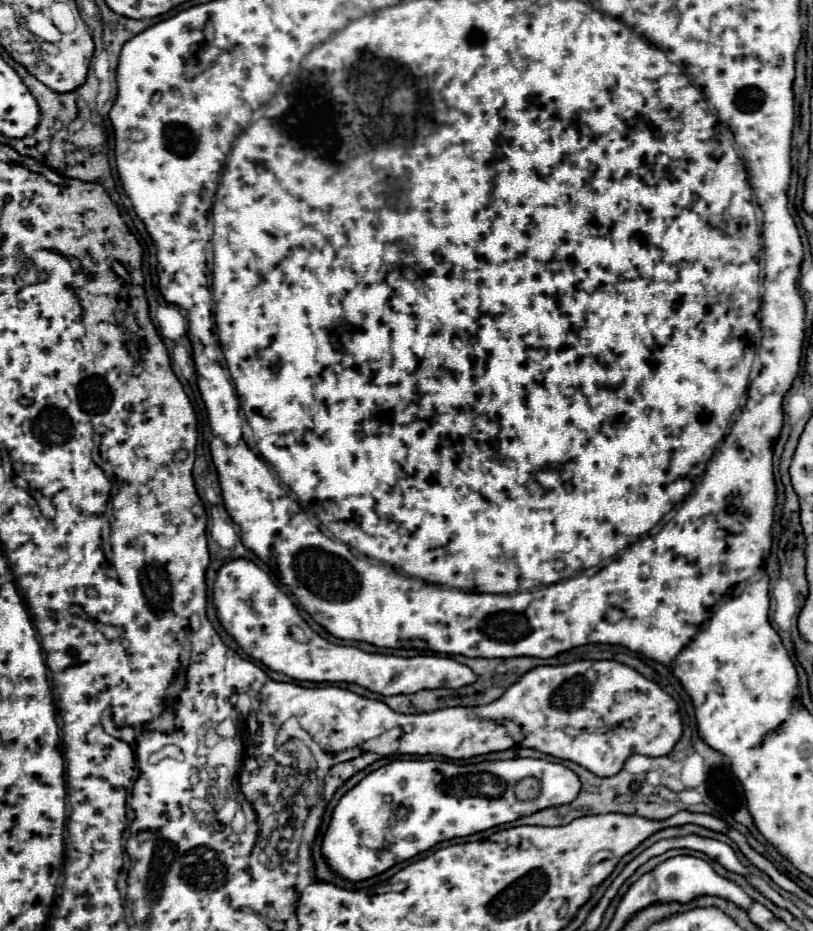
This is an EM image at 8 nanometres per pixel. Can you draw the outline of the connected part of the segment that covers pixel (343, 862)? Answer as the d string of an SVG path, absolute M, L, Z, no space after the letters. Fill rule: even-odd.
M516 758L456 766L444 760L396 760L370 772L340 798L322 840L322 856L330 872L350 882L362 882L430 850L438 842L502 826L550 806L570 804L580 788L580 778L570 768L548 760ZM526 776L536 776L546 784L540 798L522 802L514 796L514 786ZM384 796L392 796L390 806L382 802ZM400 808L408 810L406 824L400 820L392 826L392 816L396 818Z

